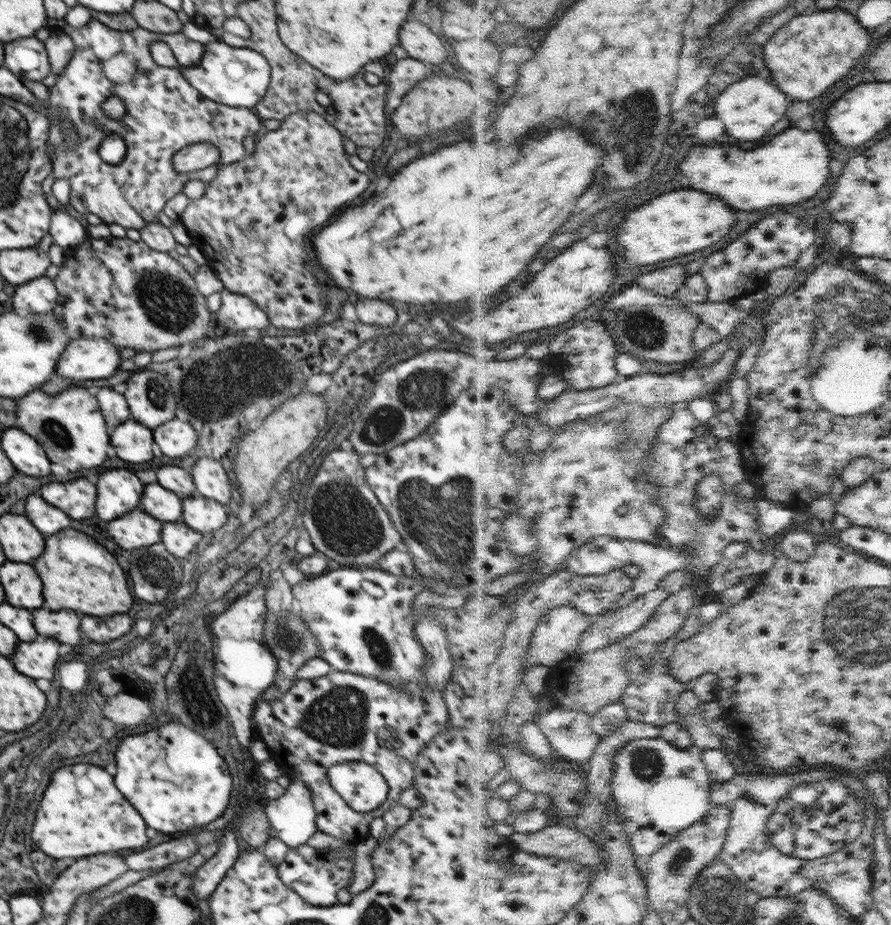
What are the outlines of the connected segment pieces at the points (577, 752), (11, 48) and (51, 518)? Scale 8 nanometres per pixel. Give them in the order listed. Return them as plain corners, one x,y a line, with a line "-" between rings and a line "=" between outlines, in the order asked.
538,701
540,717
537,722
547,734
553,748
566,762
588,763
603,741
594,730
594,716
583,710
549,709
=
35,36
4,44
4,63
14,75
28,80
41,81
51,73
45,44
=
30,496
26,502
26,516
46,536
56,534
70,526
70,518
62,510
46,504
40,496

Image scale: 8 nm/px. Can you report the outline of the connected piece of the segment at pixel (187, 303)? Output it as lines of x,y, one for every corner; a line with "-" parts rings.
128,237
88,238
77,248
67,252
64,264
54,279
58,291
54,318
65,324
71,340
105,338
116,348
135,348
138,352
154,352
198,342
211,335
213,313
208,309
206,297
199,291
195,279
172,258
169,253
152,250
142,239
138,242

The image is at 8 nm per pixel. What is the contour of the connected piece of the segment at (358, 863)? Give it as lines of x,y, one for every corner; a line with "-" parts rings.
372,836
354,845
355,864
353,865
353,878
347,887
349,892
358,894
374,884
375,868
370,854
375,848
377,848
377,839

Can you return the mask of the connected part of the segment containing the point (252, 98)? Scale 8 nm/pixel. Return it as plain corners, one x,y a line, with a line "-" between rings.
223,40
204,44
205,53
196,66
183,69
188,82
206,98
223,105
253,109
262,100
271,81
271,66
256,50
234,48

